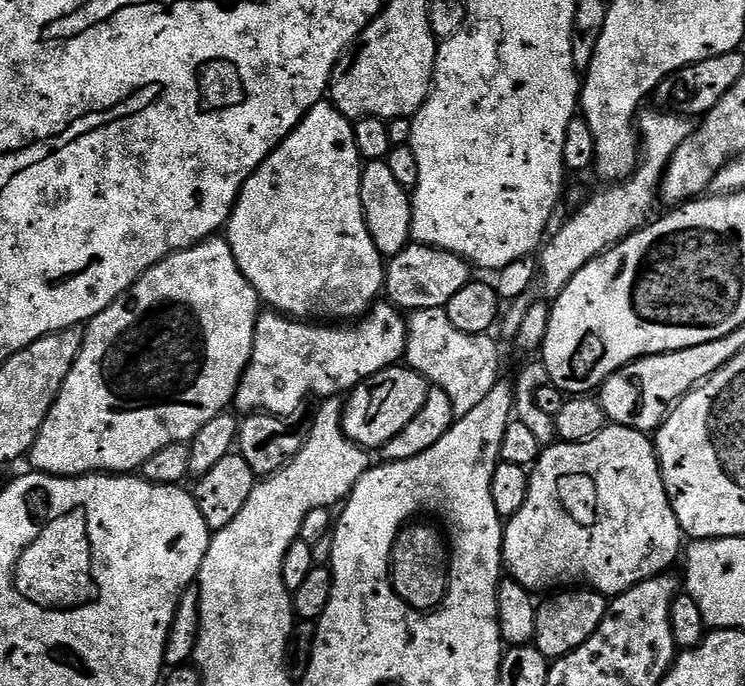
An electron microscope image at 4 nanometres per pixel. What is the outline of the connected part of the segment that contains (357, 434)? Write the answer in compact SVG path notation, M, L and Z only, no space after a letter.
M393 366L374 374L352 389L344 409L344 433L360 448L365 450L383 449L390 438L402 434L414 418L426 406L430 383L426 377L407 366Z

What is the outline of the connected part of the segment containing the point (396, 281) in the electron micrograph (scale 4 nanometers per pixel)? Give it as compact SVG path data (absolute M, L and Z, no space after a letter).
M409 243L407 248L391 257L384 270L384 292L387 299L401 310L414 313L432 307L447 309L450 298L473 279L473 269L458 254L425 244Z

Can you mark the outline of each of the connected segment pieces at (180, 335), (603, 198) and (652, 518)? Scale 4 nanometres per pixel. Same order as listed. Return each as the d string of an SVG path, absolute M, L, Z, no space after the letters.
M209 238L201 244L195 244L193 248L187 248L185 252L173 252L171 256L155 264L149 272L144 273L128 291L119 296L109 308L102 310L87 325L82 350L54 406L49 410L46 422L42 422L42 430L32 447L31 467L37 472L45 472L47 476L132 474L143 469L146 458L152 457L157 450L163 450L165 446L174 446L174 442L183 444L191 442L198 434L198 430L202 430L202 426L210 422L210 418L219 416L235 401L240 380L244 377L244 371L252 357L254 330L260 315L262 315L260 295L242 274L227 239Z
M671 110L655 111L645 111L638 120L642 163L636 171L629 179L609 183L601 192L594 193L553 234L552 241L544 248L544 253L538 256L538 288L544 291L541 292L543 299L549 302L556 300L562 294L562 290L570 286L570 278L574 278L578 270L582 270L594 258L598 258L603 252L649 223L653 215L652 203L658 200L658 189L660 181L664 178L664 170L678 146L682 146L682 142L686 142L686 138L694 131L693 121L689 117Z
M612 424L605 426L597 436L581 444L556 442L551 447L545 447L541 451L540 458L531 469L528 478L528 497L522 510L518 510L518 514L514 514L504 524L503 567L511 579L517 580L523 588L536 594L543 593L545 590L564 590L569 586L583 586L593 592L601 592L603 596L609 598L621 596L626 590L630 590L650 578L667 573L671 569L668 567L679 556L681 559L682 544L680 548L680 540L682 541L682 533L678 518L672 509L672 501L673 497L666 494L666 486L662 482L660 463L656 460L655 443L645 433L621 424Z

